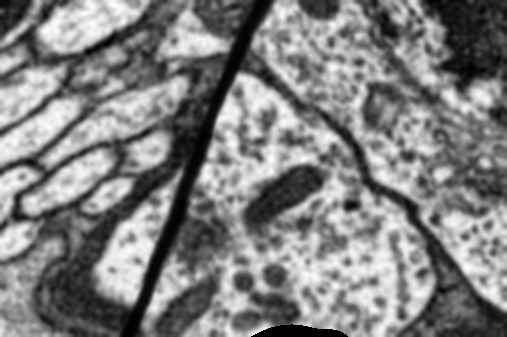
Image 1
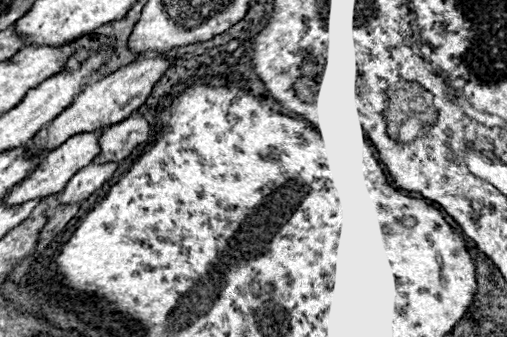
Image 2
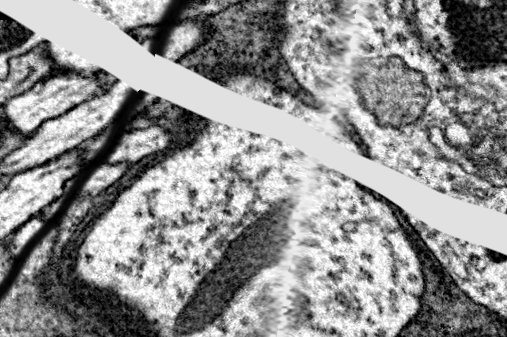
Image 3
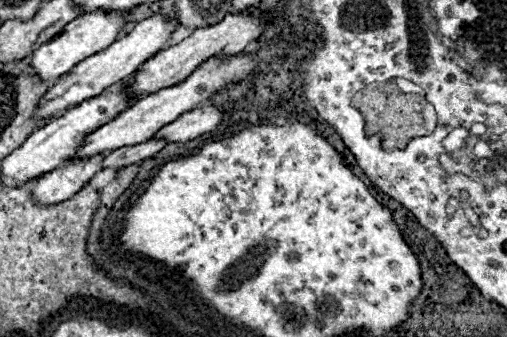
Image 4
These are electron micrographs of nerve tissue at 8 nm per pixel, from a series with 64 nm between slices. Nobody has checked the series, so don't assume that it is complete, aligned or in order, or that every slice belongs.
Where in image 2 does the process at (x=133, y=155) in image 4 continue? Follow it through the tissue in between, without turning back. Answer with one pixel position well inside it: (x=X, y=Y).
(x=81, y=186)

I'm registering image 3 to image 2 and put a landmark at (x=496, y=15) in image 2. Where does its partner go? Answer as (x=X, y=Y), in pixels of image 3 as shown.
(x=480, y=0)

